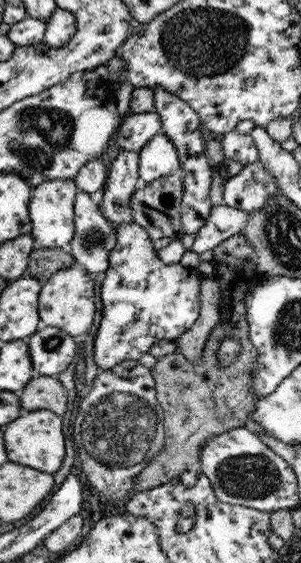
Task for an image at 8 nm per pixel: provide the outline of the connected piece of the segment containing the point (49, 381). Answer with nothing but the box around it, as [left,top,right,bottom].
[17,375,66,416]

